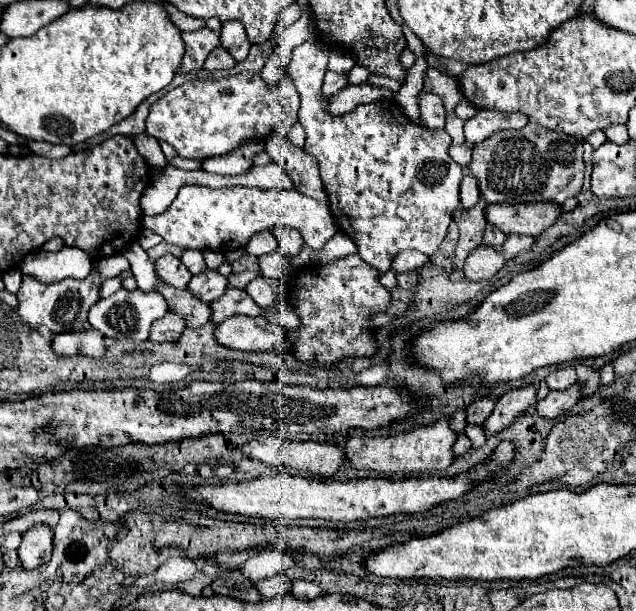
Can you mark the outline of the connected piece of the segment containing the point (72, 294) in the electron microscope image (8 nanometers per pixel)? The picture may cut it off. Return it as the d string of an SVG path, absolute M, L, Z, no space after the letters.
M117 253L111 257L97 259L93 265L93 271L87 279L65 279L59 283L41 283L33 277L23 275L21 287L17 291L17 313L19 319L29 325L31 329L39 329L39 325L49 327L55 333L67 333L67 331L83 331L87 327L87 313L95 301L99 301L99 285L107 277L117 277L121 271L129 269L129 261Z

